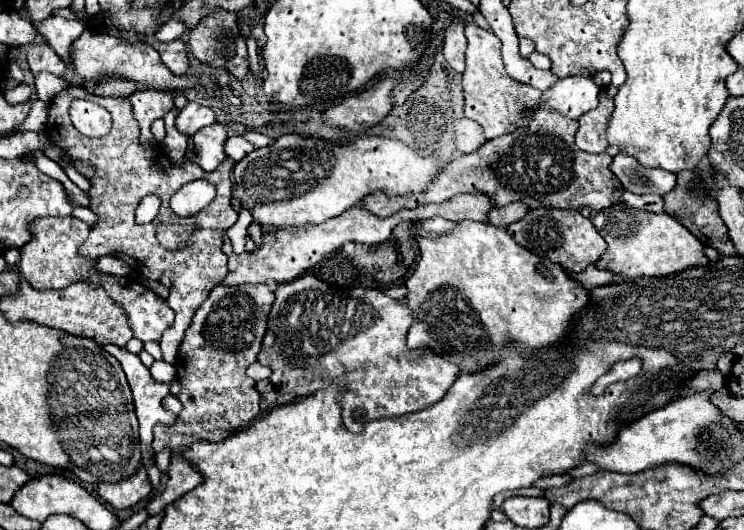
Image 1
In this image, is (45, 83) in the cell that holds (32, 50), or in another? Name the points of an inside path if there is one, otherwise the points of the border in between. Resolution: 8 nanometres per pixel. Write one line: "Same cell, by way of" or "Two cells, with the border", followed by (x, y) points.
Two cells, with the border (35, 76), (39, 75), (40, 73), (46, 72), (51, 73), (52, 75), (56, 75), (56, 77), (64, 78)

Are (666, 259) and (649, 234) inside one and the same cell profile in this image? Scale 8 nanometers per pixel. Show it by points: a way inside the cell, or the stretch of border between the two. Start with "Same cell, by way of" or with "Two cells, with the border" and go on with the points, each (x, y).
Same cell, by way of (662, 257)

